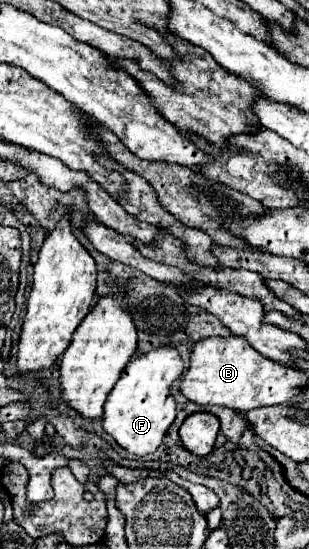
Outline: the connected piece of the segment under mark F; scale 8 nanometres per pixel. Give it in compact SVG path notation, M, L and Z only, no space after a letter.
M175 346L153 348L135 356L125 366L119 382L105 402L103 412L103 426L121 448L135 456L147 456L157 450L165 432L175 420L175 400L171 396L171 386L183 376L183 372L185 362Z

